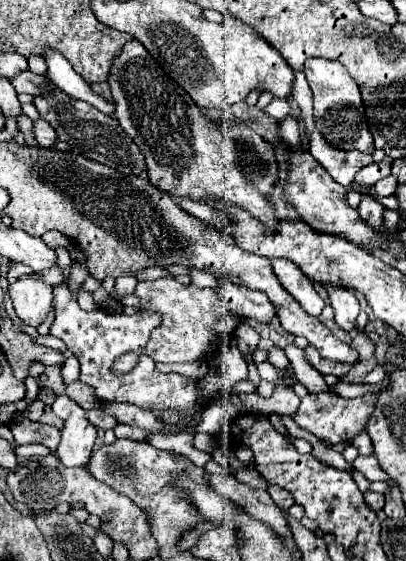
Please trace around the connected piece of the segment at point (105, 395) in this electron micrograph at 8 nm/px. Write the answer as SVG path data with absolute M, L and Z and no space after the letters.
M66 284L54 286L54 322L50 326L50 334L54 338L60 338L68 350L78 358L80 362L80 382L94 388L94 394L100 402L128 402L134 406L140 406L144 410L178 410L186 418L196 418L206 404L200 404L198 398L198 386L194 380L182 374L162 374L156 370L154 360L144 358L138 362L138 368L126 376L114 376L110 372L110 366L120 354L126 352L138 352L138 348L146 346L146 340L152 332L152 328L158 328L162 324L162 316L152 310L136 310L132 316L124 312L108 312L106 308L96 308L92 312L86 312L78 306L76 298L70 294Z

